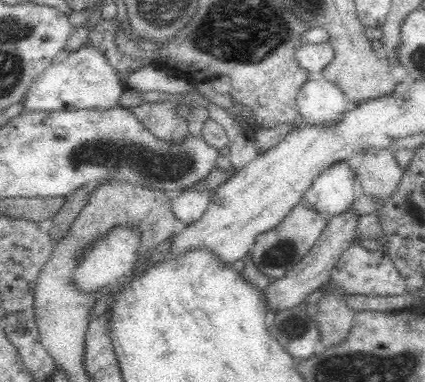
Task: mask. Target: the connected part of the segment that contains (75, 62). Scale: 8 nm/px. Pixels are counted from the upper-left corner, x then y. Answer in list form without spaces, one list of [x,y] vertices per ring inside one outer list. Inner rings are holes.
[[[81,46],[55,61],[29,85],[23,99],[23,111],[74,111],[76,109],[112,109],[127,85],[118,78],[104,54],[92,46]]]

